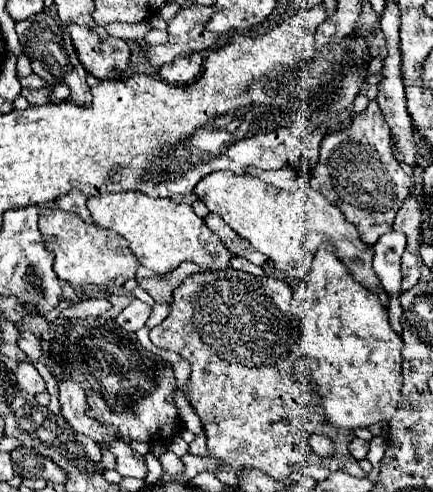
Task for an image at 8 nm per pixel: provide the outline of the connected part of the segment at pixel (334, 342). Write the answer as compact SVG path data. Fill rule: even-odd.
M329 243L319 245L311 273L293 287L291 309L301 325L303 351L293 371L301 383L305 383L305 373L311 377L321 397L325 423L355 431L391 421L401 403L403 339L391 329L381 299L355 283Z

